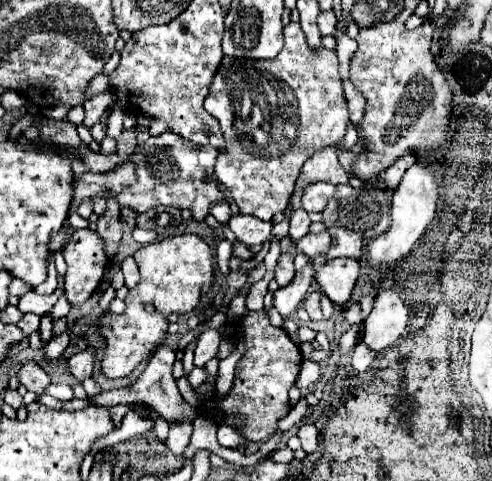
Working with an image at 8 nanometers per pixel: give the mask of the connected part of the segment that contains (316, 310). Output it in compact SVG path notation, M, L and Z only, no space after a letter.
M311 292L311 294L303 300L303 308L305 308L305 312L309 314L311 320L323 320L319 300L321 300L321 294L319 294L319 292Z

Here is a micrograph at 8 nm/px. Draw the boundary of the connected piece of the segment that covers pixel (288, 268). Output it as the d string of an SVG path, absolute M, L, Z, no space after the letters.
M281 254L275 268L275 280L279 282L279 286L287 286L293 280L293 276L295 276L293 258L289 254Z

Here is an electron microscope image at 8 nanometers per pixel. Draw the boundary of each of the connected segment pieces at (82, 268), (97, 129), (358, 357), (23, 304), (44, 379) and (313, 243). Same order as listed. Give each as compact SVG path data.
M77 230L63 246L67 262L65 298L71 306L83 304L99 286L107 268L103 240L95 230Z
M109 110L99 118L99 122L91 128L91 134L97 138L97 142L101 142L105 138L105 132L107 132L107 118L109 118Z
M359 342L355 348L353 348L353 356L351 356L351 366L357 370L357 372L365 372L369 368L369 364L373 362L375 354L371 350L367 350L367 346L363 342Z
M59 284L56 291L51 296L41 296L41 294L35 294L35 292L27 292L21 296L19 300L19 310L23 314L31 312L31 314L37 314L37 316L43 316L47 312L51 312L51 308L57 304L59 296L64 294L64 285Z
M25 362L23 368L17 372L17 376L19 376L21 384L23 384L29 392L33 392L33 394L37 394L37 396L45 394L45 388L51 384L47 372L41 370L41 366L37 366L35 362Z
M309 232L309 234L303 236L303 240L299 240L299 244L295 244L295 246L297 246L297 250L303 252L305 256L313 258L313 256L319 254L319 252L327 252L329 244L331 244L331 236L329 236L327 232L319 232L319 234Z

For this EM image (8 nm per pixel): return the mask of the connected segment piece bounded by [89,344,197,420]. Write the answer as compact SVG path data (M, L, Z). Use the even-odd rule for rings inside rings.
M161 344L159 350L153 352L153 356L149 358L149 364L147 368L143 370L143 374L137 378L137 382L131 386L131 388L119 388L119 390L103 390L99 392L97 396L89 398L91 402L95 404L101 404L101 406L117 406L117 404L133 404L133 402L147 402L155 412L159 412L161 416L165 416L167 420L171 418L183 418L183 416L189 416L189 418L195 418L197 416L197 410L193 406L189 406L183 396L179 394L177 390L177 384L175 384L175 378L171 376L171 370L173 370L173 362L175 362L175 352Z

